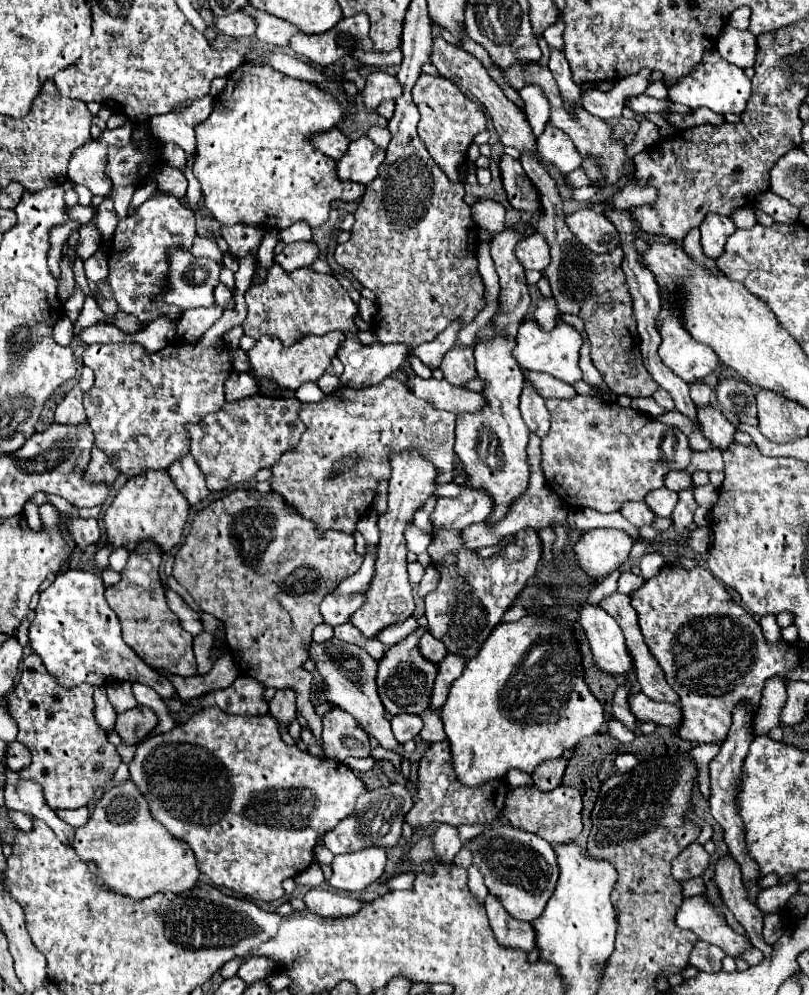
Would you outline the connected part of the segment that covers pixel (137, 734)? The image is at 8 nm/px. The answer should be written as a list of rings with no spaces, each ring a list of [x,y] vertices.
[[[136,705],[130,711],[124,711],[118,715],[114,729],[128,745],[138,745],[144,737],[152,735],[152,731],[158,727],[158,717],[150,707]]]

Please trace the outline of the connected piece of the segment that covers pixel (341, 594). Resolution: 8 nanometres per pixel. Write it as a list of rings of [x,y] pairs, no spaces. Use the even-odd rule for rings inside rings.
[[[376,553],[366,555],[362,567],[360,567],[352,577],[346,577],[344,581],[340,581],[338,587],[336,587],[332,593],[326,595],[326,599],[320,603],[320,613],[324,615],[324,623],[328,623],[328,625],[332,625],[332,627],[342,625],[342,623],[346,623],[348,617],[362,605],[362,601],[364,601],[364,591],[368,589],[370,577],[372,577],[372,573],[374,573],[374,557],[376,557]]]

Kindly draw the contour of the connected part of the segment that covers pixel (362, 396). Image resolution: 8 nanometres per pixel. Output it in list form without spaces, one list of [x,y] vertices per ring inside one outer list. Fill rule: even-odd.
[[[384,379],[380,385],[366,389],[350,389],[338,387],[320,403],[304,403],[300,409],[300,417],[306,425],[306,433],[298,447],[290,453],[284,453],[280,461],[272,467],[272,491],[280,493],[298,513],[316,521],[320,529],[338,529],[338,531],[356,531],[356,523],[362,515],[366,515],[372,507],[376,487],[380,479],[390,477],[388,453],[396,451],[422,451],[440,471],[438,483],[452,481],[452,465],[454,465],[454,421],[456,415],[448,411],[438,411],[434,405],[414,397],[404,383],[396,379]]]

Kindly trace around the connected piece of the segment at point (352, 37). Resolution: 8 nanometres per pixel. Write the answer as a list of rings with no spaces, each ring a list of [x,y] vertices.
[[[362,11],[352,17],[344,17],[338,25],[322,35],[306,35],[296,33],[290,41],[290,47],[298,53],[308,57],[312,63],[330,65],[354,49],[372,51],[374,41],[368,35],[370,21],[368,15]]]

